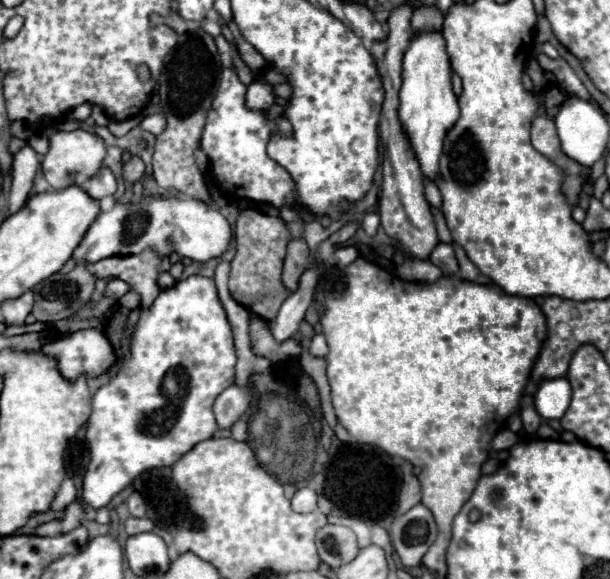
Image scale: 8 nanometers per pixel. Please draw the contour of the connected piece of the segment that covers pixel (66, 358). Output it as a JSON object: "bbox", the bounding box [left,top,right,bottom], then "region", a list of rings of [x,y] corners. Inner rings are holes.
{"bbox":[42,328,116,380],"region":[[[94,328],[78,330],[66,338],[60,336],[58,340],[44,344],[42,352],[58,360],[58,368],[68,380],[76,380],[80,374],[98,376],[116,360],[110,342]]]}

